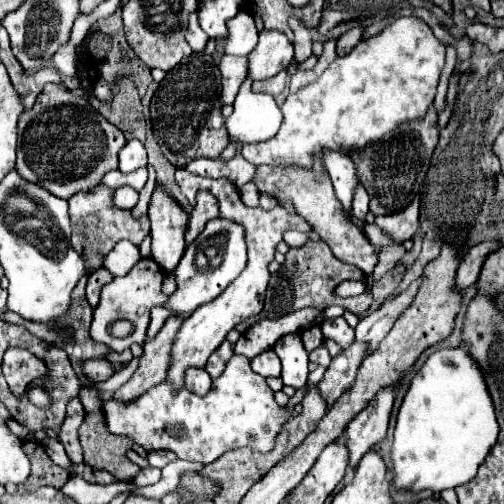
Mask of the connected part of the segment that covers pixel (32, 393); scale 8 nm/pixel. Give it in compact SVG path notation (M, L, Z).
M30 386L28 388L28 400L34 404L34 406L40 406L40 408L48 408L52 404L52 396L46 388L42 386Z

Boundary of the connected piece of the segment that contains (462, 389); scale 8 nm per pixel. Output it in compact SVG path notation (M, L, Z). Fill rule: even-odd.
M438 350L412 378L398 412L392 442L394 488L410 494L456 488L476 476L496 438L498 422L478 364L470 360L466 350Z

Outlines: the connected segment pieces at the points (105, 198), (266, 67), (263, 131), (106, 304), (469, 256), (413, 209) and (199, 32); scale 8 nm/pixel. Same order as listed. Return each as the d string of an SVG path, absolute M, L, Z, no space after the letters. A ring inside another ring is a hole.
M96 186L94 192L78 192L68 202L70 202L72 246L80 256L92 256L96 252L102 252L106 256L124 238L128 238L130 242L134 242L138 246L150 232L148 216L142 216L140 220L136 220L136 218L132 218L132 214L128 210L114 208L112 190L106 186ZM98 212L102 214L102 218L98 218ZM98 224L102 224L102 226L98 226Z
M262 30L256 48L248 54L248 76L252 82L268 80L282 72L294 58L294 48L282 32Z
M246 80L236 96L234 102L234 110L232 114L226 118L226 128L230 134L232 142L242 142L242 144L250 144L250 142L262 142L268 140L270 136L274 136L274 132L278 132L280 124L282 124L282 112L278 108L278 104L274 102L274 98L270 94L254 94L250 90L252 82Z
M142 258L134 266L134 270L130 270L126 276L114 278L112 282L104 284L102 294L100 294L100 304L94 310L94 320L92 320L92 328L90 328L92 338L96 342L106 344L114 352L122 352L122 350L130 348L130 344L144 344L152 306L162 306L168 300L168 296L160 288L162 280L164 280L164 270L152 258ZM118 320L128 320L132 324L132 332L128 336L118 338L118 336L112 334L112 326Z
M486 242L486 244L476 244L474 248L470 248L458 264L456 270L456 280L454 280L454 290L464 290L468 286L472 286L478 280L478 272L482 268L482 260L486 254L490 254L490 250L498 248L500 244L494 242Z
M418 198L414 200L414 204L410 204L410 208L406 208L406 212L398 212L398 216L378 216L374 220L374 224L390 236L392 244L402 244L406 240L410 240L416 230L418 230L418 208L420 202Z
M196 14L190 16L190 24L188 24L186 40L188 40L188 44L192 46L194 52L202 52L204 46L206 46L206 42L210 40L210 38L206 36L206 32L200 28L200 24L198 24L198 16L196 16Z

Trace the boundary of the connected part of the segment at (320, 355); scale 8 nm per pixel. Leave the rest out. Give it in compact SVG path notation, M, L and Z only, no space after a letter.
M318 346L316 350L312 350L312 352L308 354L308 358L310 358L310 362L314 362L314 364L322 364L322 366L328 366L328 364L330 364L330 354L328 354L328 350L326 350L324 346Z

